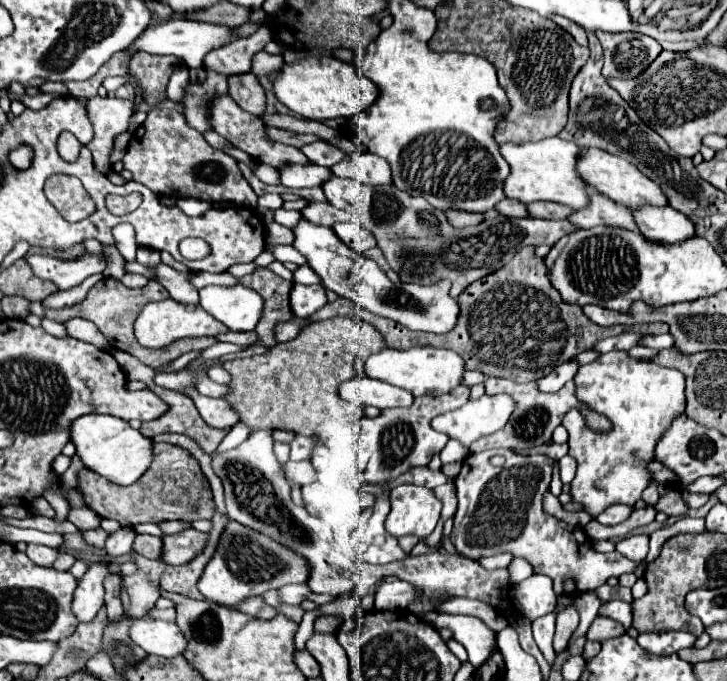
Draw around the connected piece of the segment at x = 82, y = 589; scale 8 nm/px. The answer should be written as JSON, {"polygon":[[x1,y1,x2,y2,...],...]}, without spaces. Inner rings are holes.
{"polygon":[[93,563,79,581,71,605,71,611,79,623,93,621,99,609,103,607,103,577,107,575,107,563]]}

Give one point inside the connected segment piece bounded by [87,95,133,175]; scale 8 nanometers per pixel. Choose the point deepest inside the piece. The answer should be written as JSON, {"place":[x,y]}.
{"place":[109,116]}

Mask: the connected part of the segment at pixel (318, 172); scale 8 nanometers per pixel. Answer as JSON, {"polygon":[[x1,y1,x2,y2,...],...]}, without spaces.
{"polygon":[[309,163,309,165,281,165,281,169,277,169,277,173,279,173,281,183,289,189,317,187,319,183,323,183,327,179,327,175,333,175,331,169,323,169,313,163]]}

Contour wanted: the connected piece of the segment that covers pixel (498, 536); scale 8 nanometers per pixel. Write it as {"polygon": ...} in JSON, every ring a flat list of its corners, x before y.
{"polygon":[[499,449,497,455,503,455,507,461,501,469,495,469,489,459,493,457,491,451,483,451,477,455,469,455,461,467,461,473,455,479,457,487,457,499,459,507,455,513,455,523,451,531,451,543,455,545,457,553,469,559,481,559,489,555,497,555,503,551,513,553,515,557,527,559,535,573,543,573,553,579,555,593,557,595,581,595,585,591,591,591,599,585,603,585,609,577,619,577,623,573,631,573,639,563,627,561,621,553,597,553,591,547,591,539,585,535,577,525,569,525,565,521,559,521,551,515,547,515,541,507,543,493,549,489,551,483,551,459,547,455,533,455,533,457,521,457,511,455,507,449]]}

